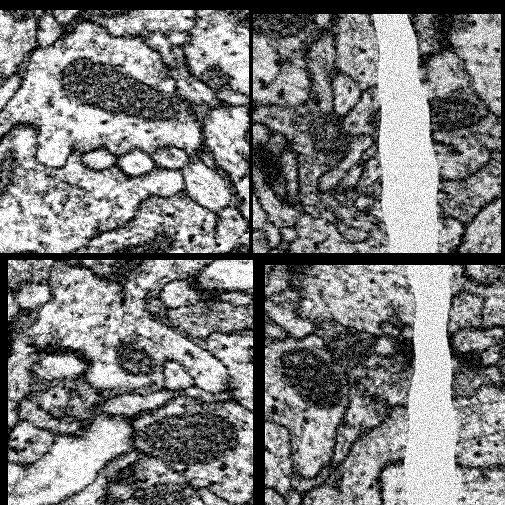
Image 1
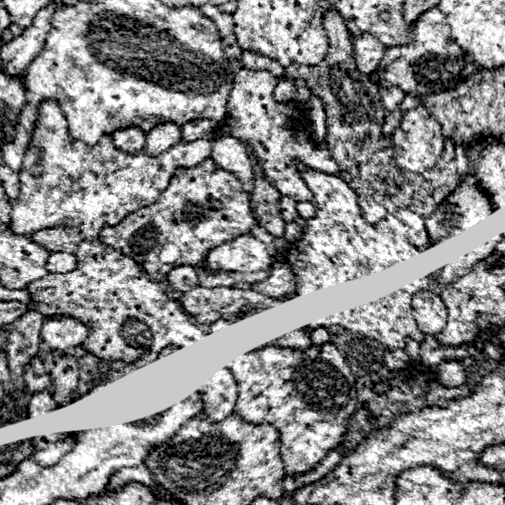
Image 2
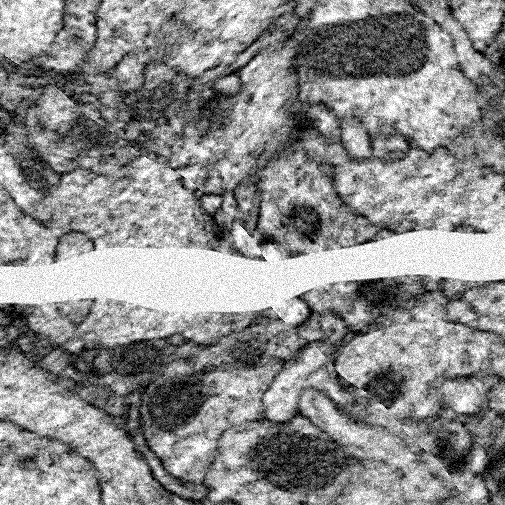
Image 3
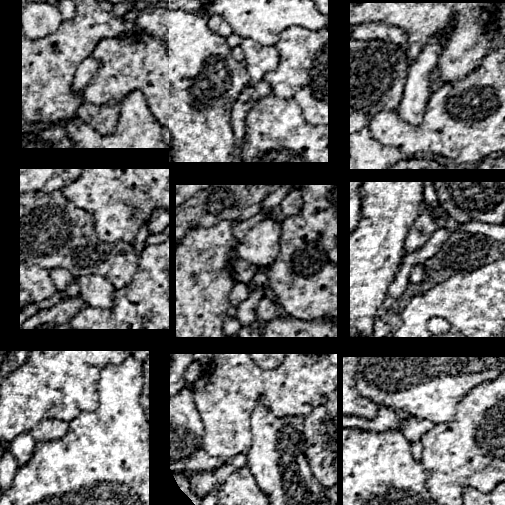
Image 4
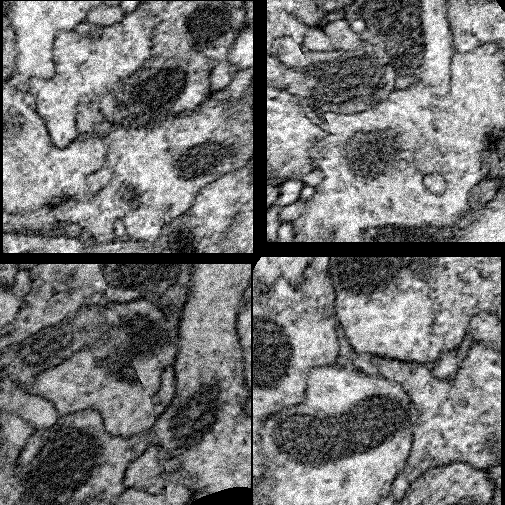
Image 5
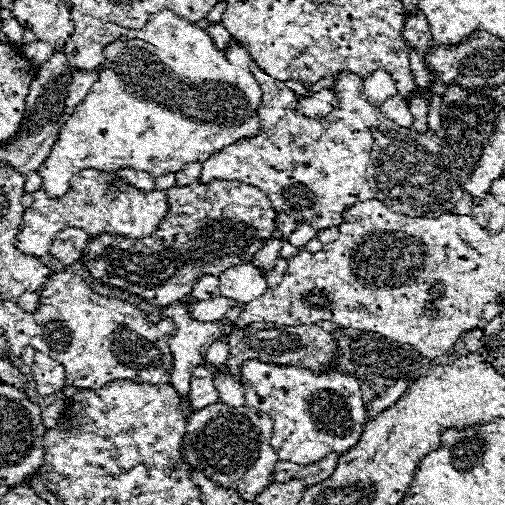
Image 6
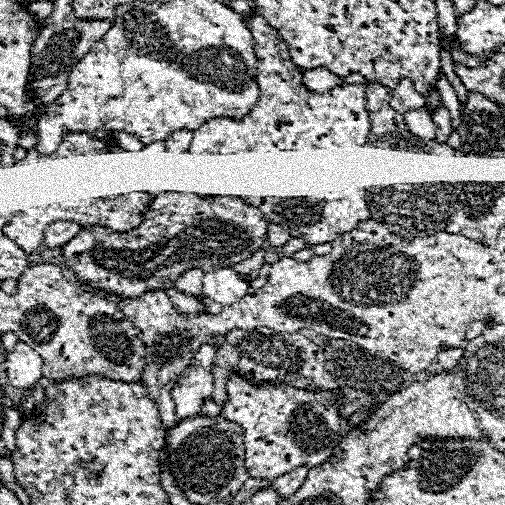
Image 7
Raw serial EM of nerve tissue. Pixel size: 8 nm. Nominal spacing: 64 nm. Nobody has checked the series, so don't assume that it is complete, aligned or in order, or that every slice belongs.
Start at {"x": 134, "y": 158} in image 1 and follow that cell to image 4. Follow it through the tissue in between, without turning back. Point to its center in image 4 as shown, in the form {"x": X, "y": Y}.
{"x": 21, "y": 447}

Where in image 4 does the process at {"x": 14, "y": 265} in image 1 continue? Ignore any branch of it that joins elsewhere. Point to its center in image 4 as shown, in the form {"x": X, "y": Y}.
{"x": 103, "y": 119}

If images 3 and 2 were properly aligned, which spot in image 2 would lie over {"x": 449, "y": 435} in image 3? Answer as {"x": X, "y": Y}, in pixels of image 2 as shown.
{"x": 67, "y": 374}

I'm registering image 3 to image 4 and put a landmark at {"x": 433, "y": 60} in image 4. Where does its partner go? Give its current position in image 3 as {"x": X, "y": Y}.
{"x": 356, "y": 429}

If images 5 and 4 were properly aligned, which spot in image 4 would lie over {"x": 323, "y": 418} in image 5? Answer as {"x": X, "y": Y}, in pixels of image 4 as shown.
{"x": 452, "y": 369}

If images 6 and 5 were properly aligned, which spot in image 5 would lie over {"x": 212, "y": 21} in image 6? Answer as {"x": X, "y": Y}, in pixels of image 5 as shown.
{"x": 346, "y": 353}

